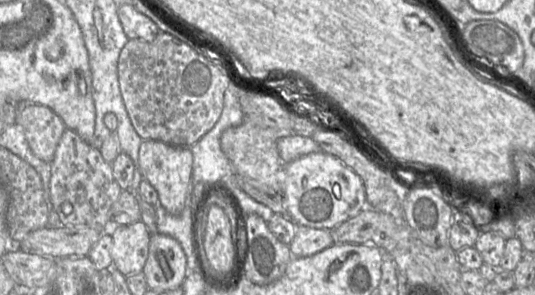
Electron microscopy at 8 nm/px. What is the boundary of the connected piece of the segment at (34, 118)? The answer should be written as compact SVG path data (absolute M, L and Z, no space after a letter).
M30 103L17 105L16 123L22 126L32 152L41 160L51 163L66 126L49 107Z

